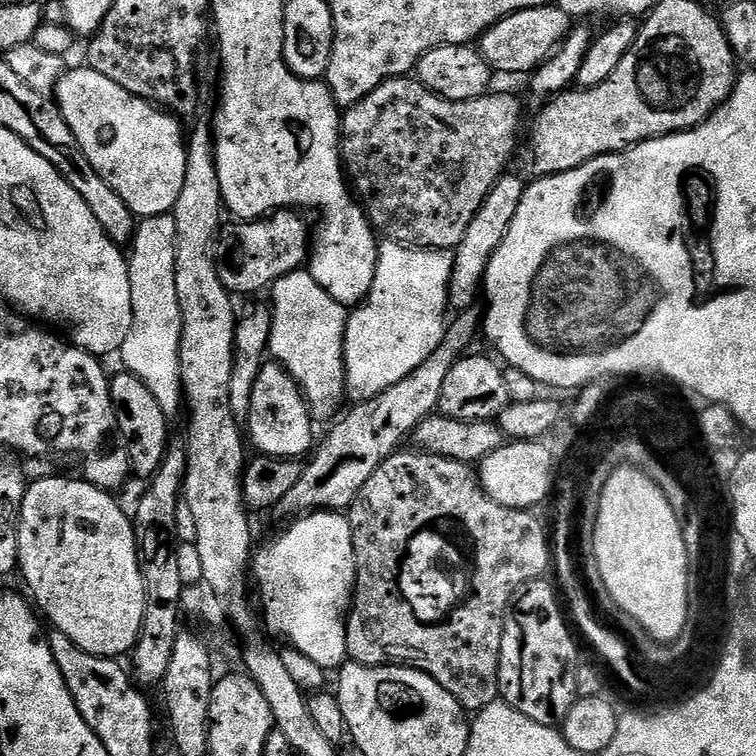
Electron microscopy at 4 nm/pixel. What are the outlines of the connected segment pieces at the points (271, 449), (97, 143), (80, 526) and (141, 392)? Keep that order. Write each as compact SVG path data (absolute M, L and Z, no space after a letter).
M275 362L263 363L257 381L254 382L253 397L250 399L250 414L247 433L250 436L250 444L257 449L257 453L266 456L290 456L293 458L304 458L313 451L312 427L314 421L312 413L308 410L308 401L304 398L304 391L300 389L300 384L292 377L281 364Z
M81 66L81 68L69 67L56 83L54 99L59 104L60 112L66 118L74 138L78 138L78 146L82 146L82 154L86 154L86 158L90 158L90 166L94 166L94 170L98 170L102 182L106 182L106 186L110 186L110 190L114 190L114 194L118 194L118 198L122 198L122 202L126 202L126 206L130 206L132 213L138 218L167 216L171 213L173 206L178 202L178 194L182 194L182 182L186 182L186 154L188 153L186 132L180 129L181 121L177 117L173 116L171 112L165 112L157 108L148 100L143 100L126 90L122 90L122 86L118 86L118 82L110 82L110 78L106 78L106 74L98 74L98 70L87 66Z
M53 474L44 480L33 480L27 485L22 510L20 511L20 525L18 526L18 565L19 575L24 575L28 588L32 591L31 599L35 607L45 617L52 619L51 627L57 632L66 634L70 642L74 642L86 654L95 656L111 656L113 658L124 658L131 653L132 647L138 642L142 630L142 618L146 614L146 586L142 578L142 570L138 566L138 554L136 553L136 535L132 529L132 521L129 513L120 509L120 504L115 500L111 491L96 488L83 478L77 480L63 480L59 474Z
M120 370L117 376L113 375L108 389L112 399L112 409L116 412L118 436L124 439L122 448L128 453L131 471L135 475L137 472L138 475L144 476L143 478L151 478L160 469L162 458L168 452L170 420L158 406L154 394L146 390L146 382L142 382L129 371Z

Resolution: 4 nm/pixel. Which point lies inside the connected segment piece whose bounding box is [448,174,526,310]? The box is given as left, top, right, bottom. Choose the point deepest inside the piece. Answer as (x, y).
(470, 261)

